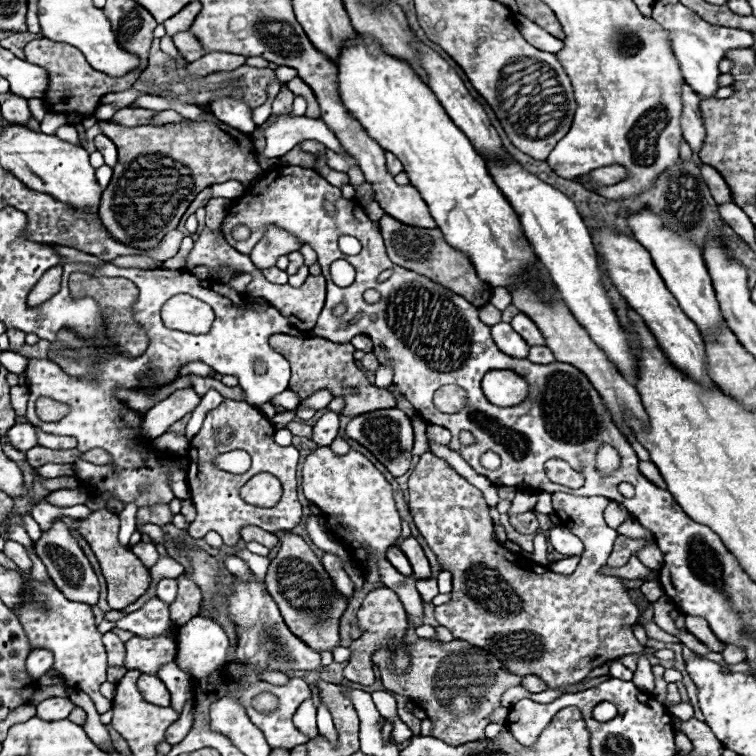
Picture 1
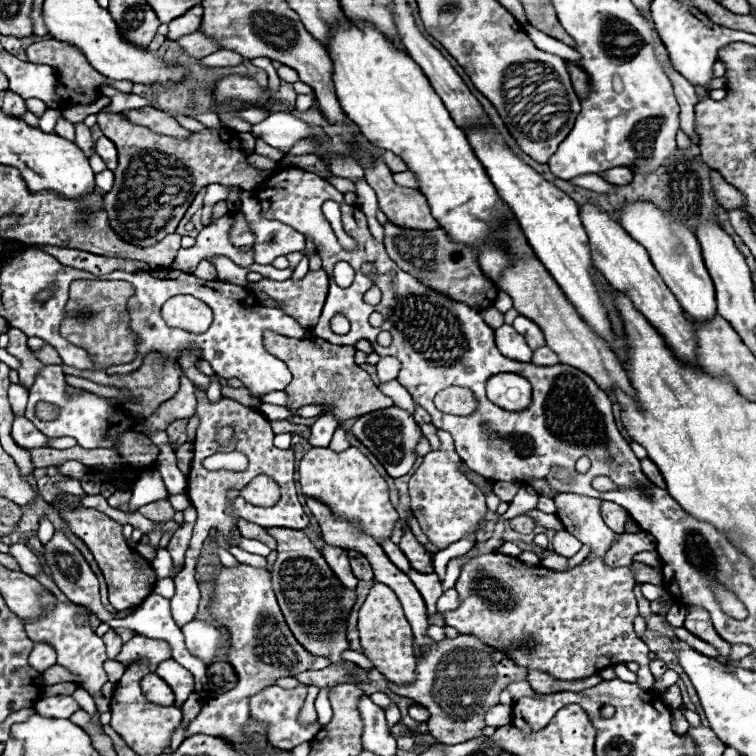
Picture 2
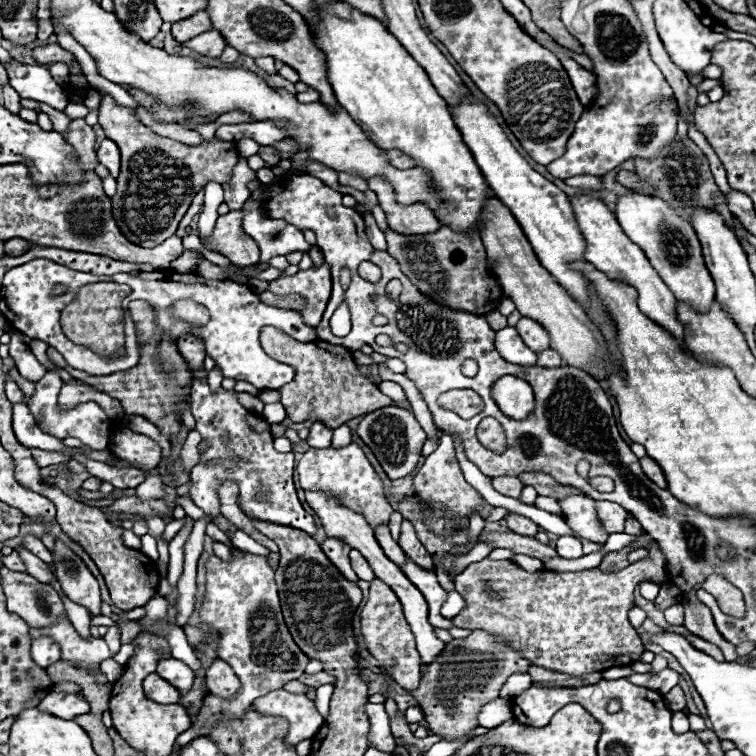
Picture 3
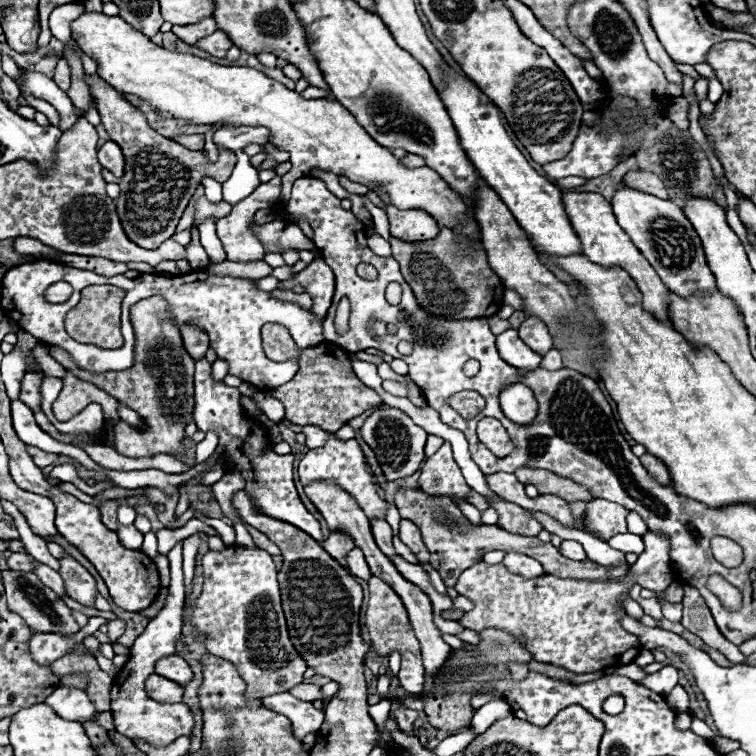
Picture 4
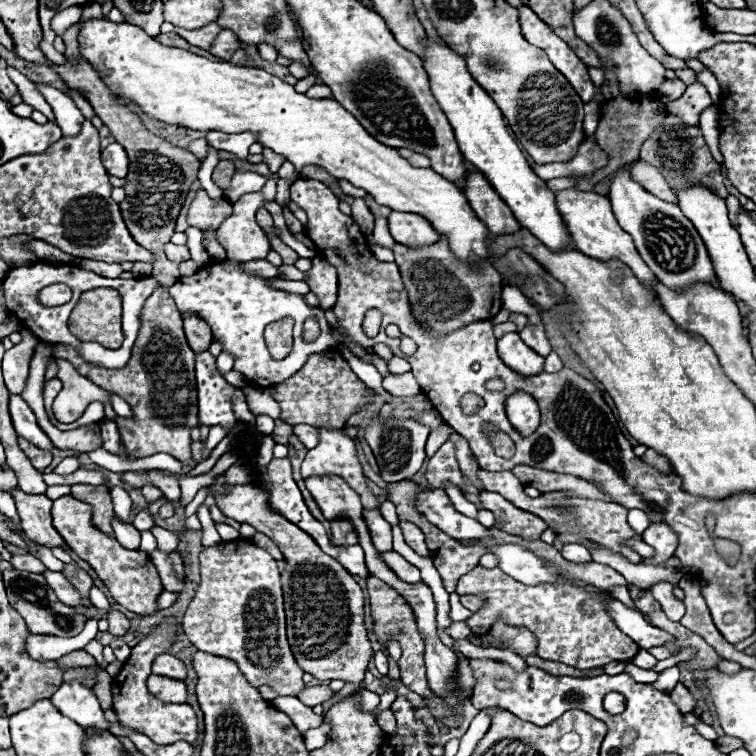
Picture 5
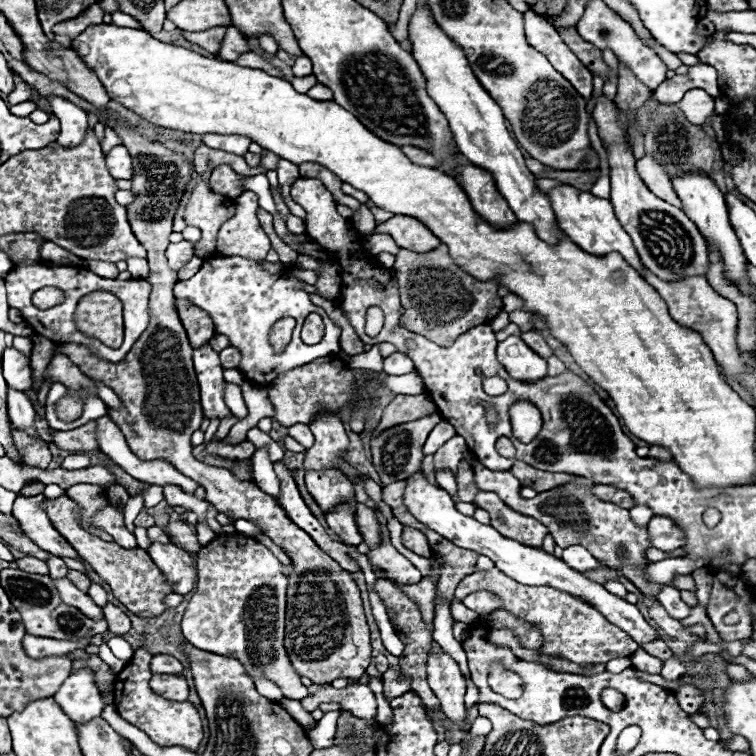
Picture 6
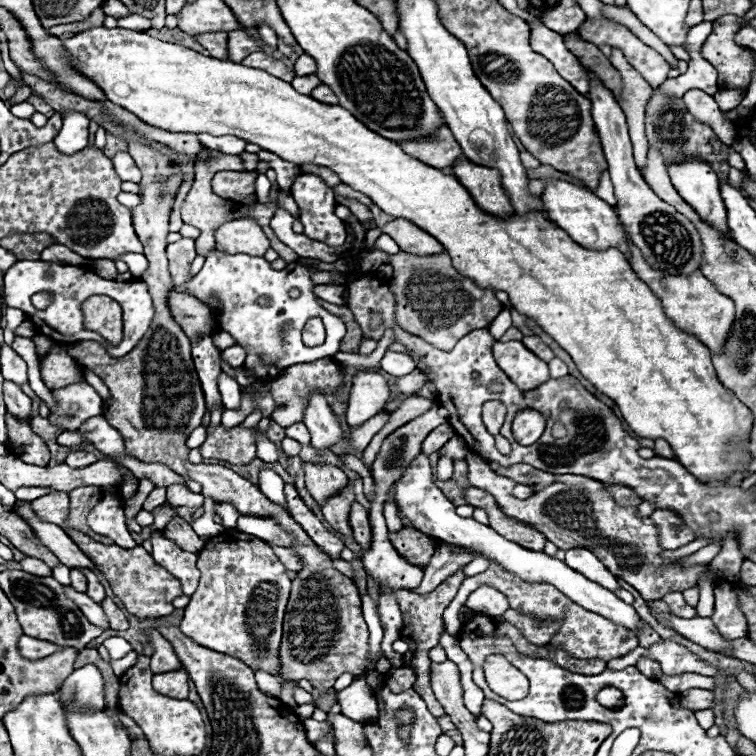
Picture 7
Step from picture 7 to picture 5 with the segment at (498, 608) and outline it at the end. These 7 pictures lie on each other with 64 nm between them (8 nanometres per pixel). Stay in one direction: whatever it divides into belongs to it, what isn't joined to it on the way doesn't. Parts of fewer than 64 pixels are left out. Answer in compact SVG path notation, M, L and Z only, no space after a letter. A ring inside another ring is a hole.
M464 595L460 597L461 604L472 612L478 611L484 606L484 598L476 595Z

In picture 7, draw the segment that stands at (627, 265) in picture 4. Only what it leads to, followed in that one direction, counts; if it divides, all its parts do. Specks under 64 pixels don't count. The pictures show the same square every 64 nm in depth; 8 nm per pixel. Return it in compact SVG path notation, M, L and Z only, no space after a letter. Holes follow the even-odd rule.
M542 178L542 180L546 182L546 186L544 186L544 192L540 198L544 198L544 206L548 206L548 218L552 218L552 222L556 226L566 230L574 242L578 242L580 246L592 248L592 250L608 250L612 246L612 248L618 248L620 252L624 252L626 258L630 258L624 232L620 230L620 224L614 216L612 206L608 206L604 200L600 200L588 188L576 186L568 180L560 180L560 178Z

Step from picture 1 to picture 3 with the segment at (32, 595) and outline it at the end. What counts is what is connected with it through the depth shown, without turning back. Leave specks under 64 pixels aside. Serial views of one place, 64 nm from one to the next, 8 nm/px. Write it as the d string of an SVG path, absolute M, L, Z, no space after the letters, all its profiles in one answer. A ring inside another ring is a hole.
M58 622L50 628L30 628L30 636L32 638L40 638L40 636L52 636L60 648L62 648L62 660L70 660L80 664L86 670L94 670L96 674L100 674L98 664L106 658L112 658L108 644L100 638L90 638L84 640L70 622Z

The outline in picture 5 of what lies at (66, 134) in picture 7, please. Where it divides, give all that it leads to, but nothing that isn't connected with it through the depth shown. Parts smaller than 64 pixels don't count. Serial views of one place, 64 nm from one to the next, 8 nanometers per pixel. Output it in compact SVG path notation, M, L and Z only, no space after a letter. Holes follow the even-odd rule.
M36 84L36 86L38 86L38 90L42 92L42 96L46 98L46 102L52 106L54 116L56 116L58 126L62 128L64 136L68 138L68 136L80 134L80 126L82 126L82 122L84 122L86 118L82 116L82 112L78 110L78 106L76 106L66 94L62 94L62 92L56 90L56 88L50 88L50 86L46 86L46 84Z

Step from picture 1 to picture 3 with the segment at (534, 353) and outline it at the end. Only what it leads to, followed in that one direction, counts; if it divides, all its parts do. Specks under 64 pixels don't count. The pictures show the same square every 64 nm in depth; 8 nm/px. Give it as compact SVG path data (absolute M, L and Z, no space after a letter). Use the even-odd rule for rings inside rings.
M548 348L548 350L538 354L538 364L548 366L548 368L558 368L558 366L562 366L562 358L560 358L560 354L556 350Z

